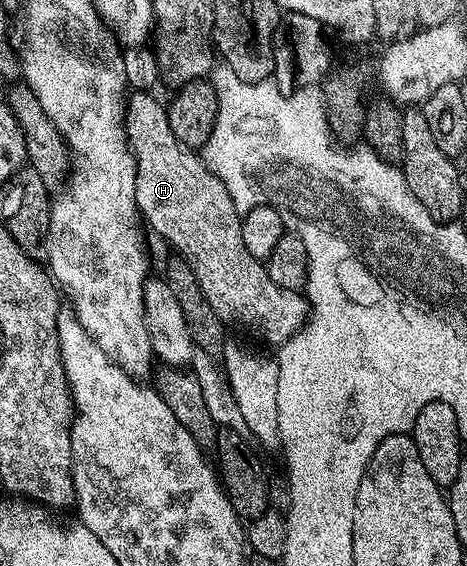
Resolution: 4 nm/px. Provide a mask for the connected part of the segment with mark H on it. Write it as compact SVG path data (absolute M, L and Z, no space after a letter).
M135 91L127 99L127 141L135 155L135 199L142 218L161 238L171 242L176 256L190 265L201 285L201 293L205 293L207 303L213 305L222 319L230 322L232 319L237 326L244 327L251 335L260 335L267 343L282 345L285 340L292 339L309 318L306 294L281 289L281 285L269 277L264 260L253 257L253 253L245 249L245 240L241 237L241 212L233 205L229 189L225 189L223 182L208 169L198 150L177 141L173 129L169 129L166 106L153 96Z

